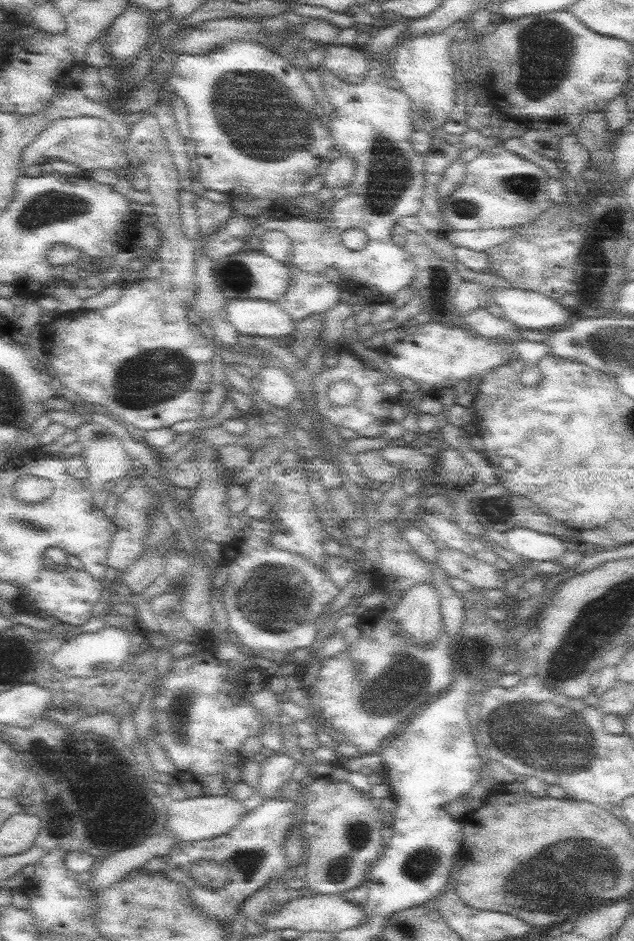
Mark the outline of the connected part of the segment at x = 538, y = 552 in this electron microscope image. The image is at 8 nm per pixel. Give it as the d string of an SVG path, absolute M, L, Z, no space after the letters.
M518 527L508 530L506 541L510 551L530 562L558 562L568 551L558 536L541 534L530 528Z

